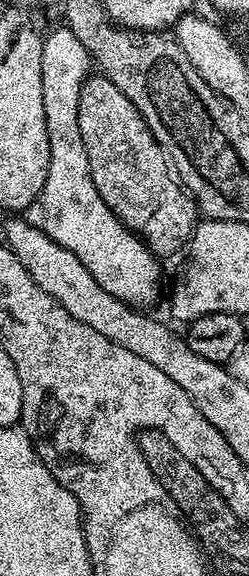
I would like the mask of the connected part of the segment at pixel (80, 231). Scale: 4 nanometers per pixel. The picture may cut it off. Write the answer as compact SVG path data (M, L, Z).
M67 27L56 29L44 37L42 51L42 107L46 111L46 135L50 139L50 167L46 171L46 183L34 199L34 203L26 210L26 220L38 231L45 233L51 241L58 243L74 255L94 275L98 287L105 289L114 299L123 305L131 305L139 311L151 310L151 305L160 297L160 265L157 255L145 245L139 236L127 228L108 209L106 203L99 197L98 191L91 179L90 162L86 157L86 148L82 143L82 135L78 127L79 92L83 83L90 76L90 58L86 47L78 43L78 35Z

